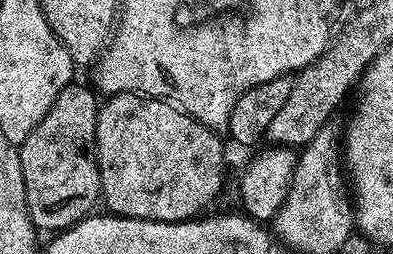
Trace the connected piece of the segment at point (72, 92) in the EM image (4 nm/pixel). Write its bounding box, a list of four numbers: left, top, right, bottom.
[18,82,100,229]

